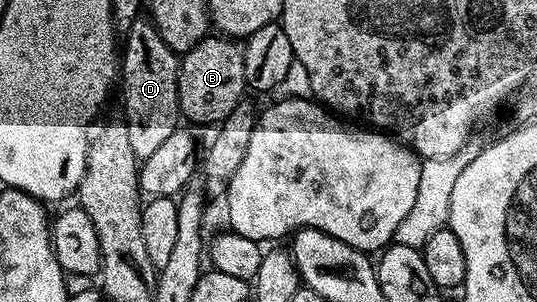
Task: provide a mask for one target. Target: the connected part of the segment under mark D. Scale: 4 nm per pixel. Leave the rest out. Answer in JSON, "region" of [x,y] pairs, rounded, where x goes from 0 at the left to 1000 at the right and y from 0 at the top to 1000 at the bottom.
{"region":[[[261,56],[248,70],[248,83],[233,106],[225,142],[225,288],[229,275],[229,371],[227,391],[240,427],[240,470],[248,477],[248,507],[261,533],[276,526],[304,470],[322,440],[335,430],[337,384],[333,374],[333,325],[330,321],[330,255],[333,252],[335,185],[328,182],[300,123],[279,60]]]}

